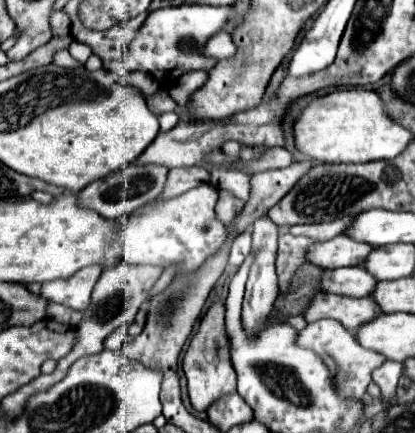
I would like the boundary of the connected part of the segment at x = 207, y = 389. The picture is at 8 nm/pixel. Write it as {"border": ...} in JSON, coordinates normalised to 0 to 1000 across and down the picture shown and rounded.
{"border":[[[530,695],[511,700],[511,709],[487,732],[482,760],[463,778],[463,788],[443,815],[443,829],[439,829],[439,852],[453,875],[458,926],[472,949],[496,949],[516,926],[569,903],[569,861],[554,838],[549,778],[540,764],[540,718],[545,718],[540,700],[530,700]]]}

